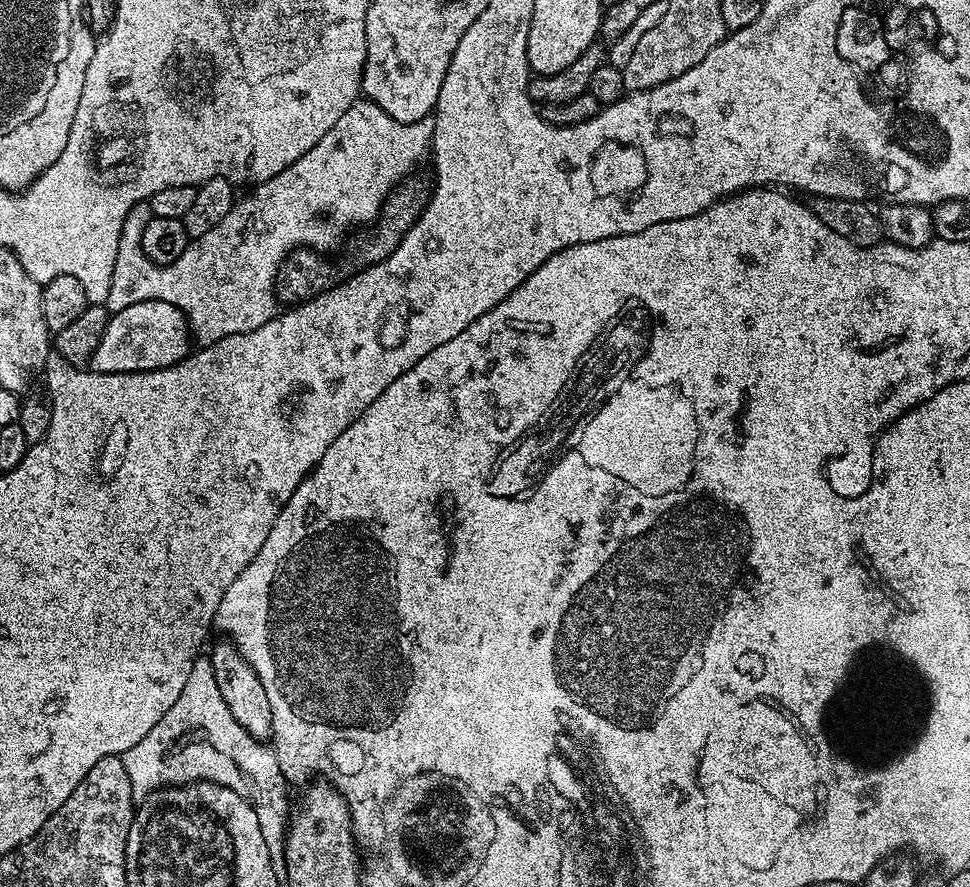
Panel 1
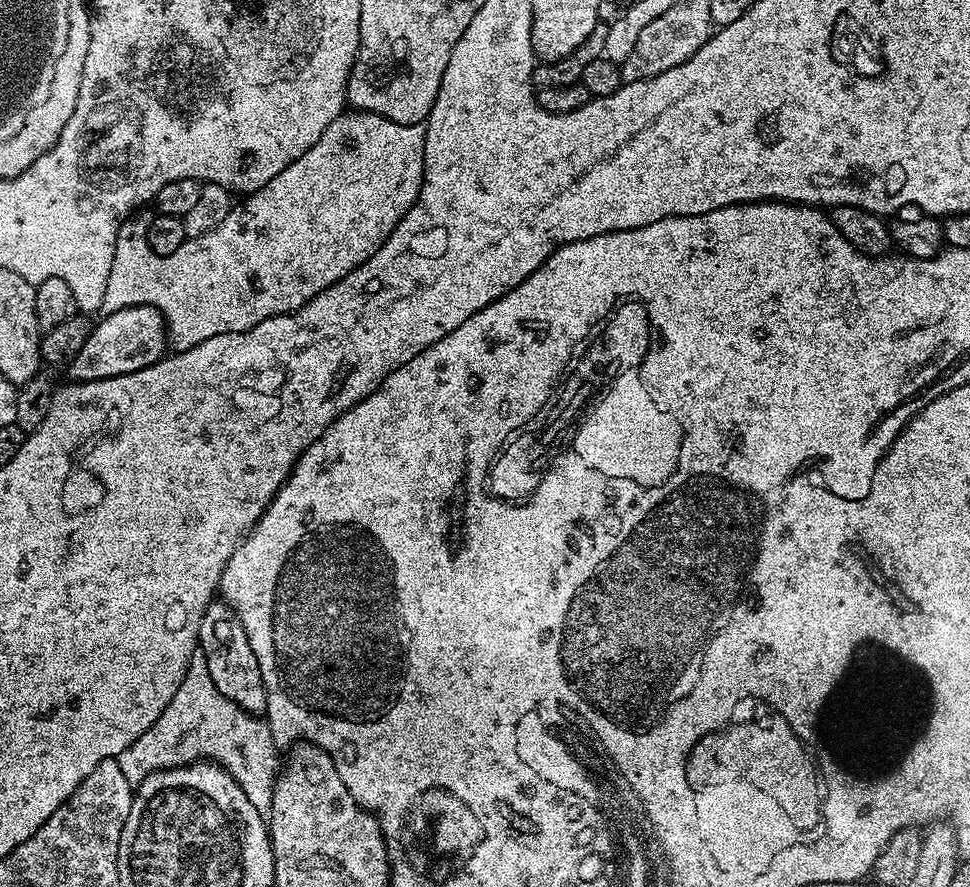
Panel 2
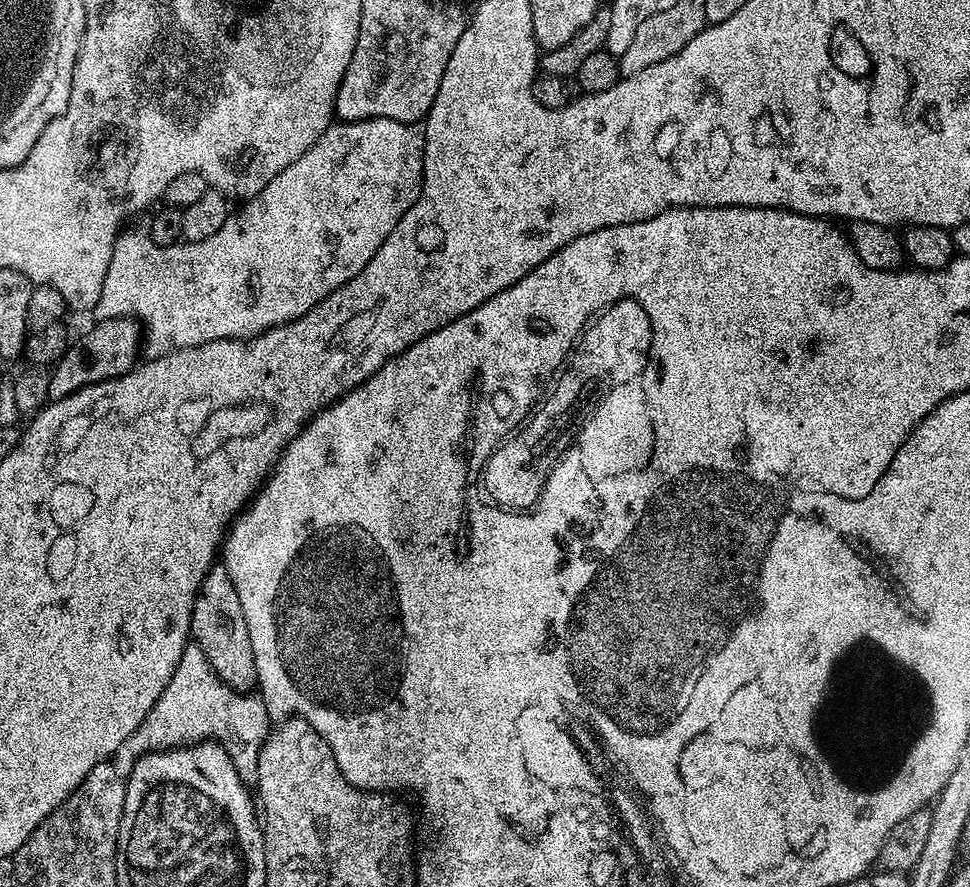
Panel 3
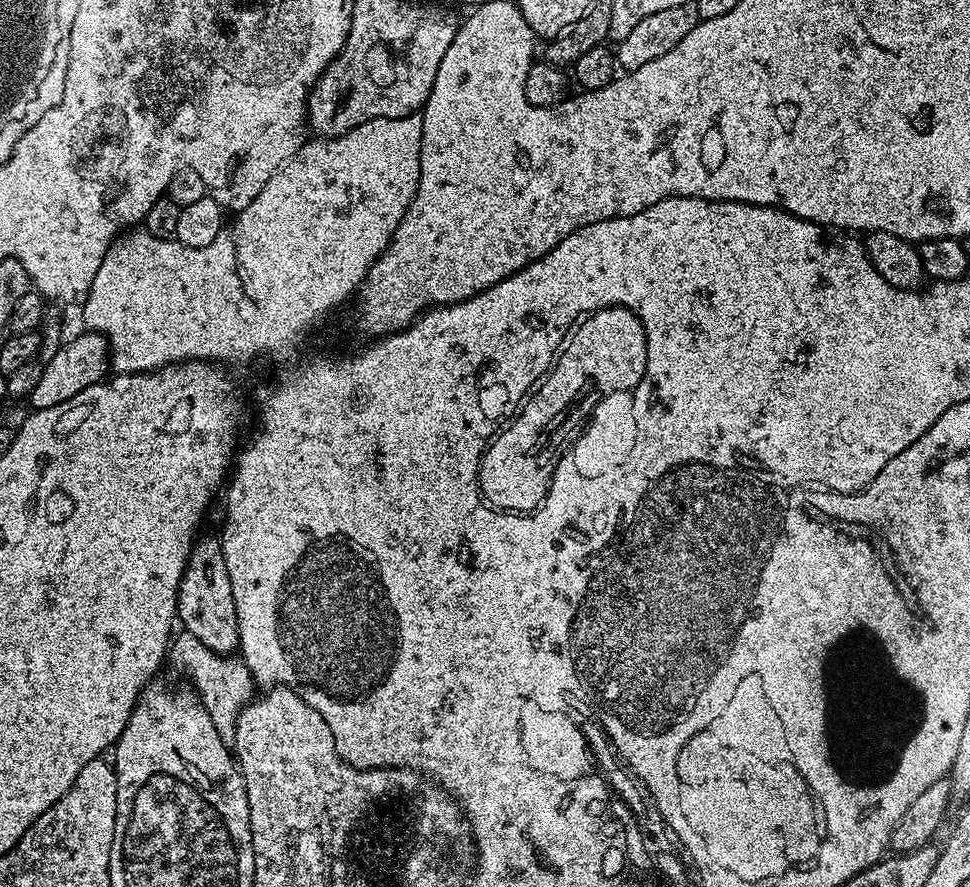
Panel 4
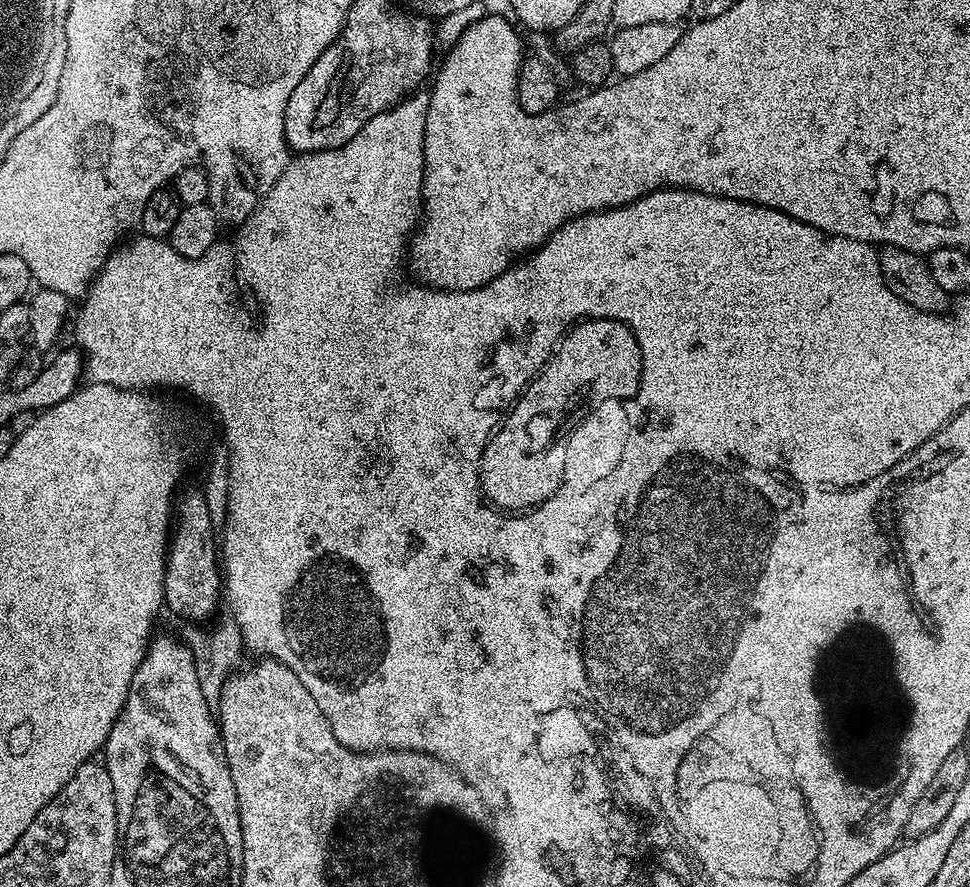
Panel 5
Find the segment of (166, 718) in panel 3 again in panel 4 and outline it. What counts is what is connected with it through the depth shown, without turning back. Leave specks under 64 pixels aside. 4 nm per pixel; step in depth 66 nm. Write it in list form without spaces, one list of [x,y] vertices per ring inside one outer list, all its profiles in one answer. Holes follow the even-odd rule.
[[[187,634],[181,635],[181,637],[180,641],[178,641],[179,639],[175,641],[174,647],[171,649],[171,663],[173,660],[192,679],[191,687],[199,696],[201,707],[210,714],[221,738],[226,742],[235,741],[236,720],[244,705],[249,703],[254,696],[252,672],[244,665],[243,659],[237,658],[235,655],[218,654],[214,650],[202,646],[202,642],[193,640]]]

